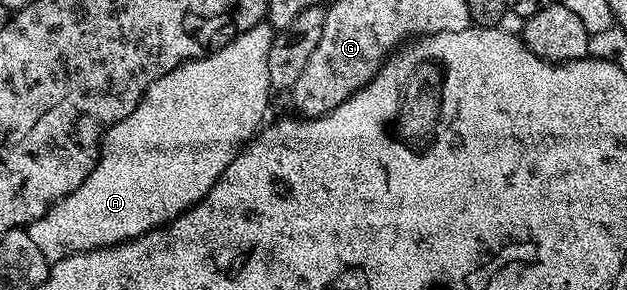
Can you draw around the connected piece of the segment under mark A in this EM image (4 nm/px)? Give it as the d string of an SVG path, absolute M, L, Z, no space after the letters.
M259 22L245 34L237 34L213 54L191 58L166 72L166 76L154 80L154 84L146 88L138 108L134 108L126 120L118 120L118 124L108 129L100 144L96 166L87 180L65 198L59 198L37 222L26 227L30 240L34 240L42 256L51 264L87 250L129 242L159 226L167 226L172 219L201 202L222 172L226 172L228 165L265 125L268 94L273 93L266 56L270 56L273 37L272 23Z

